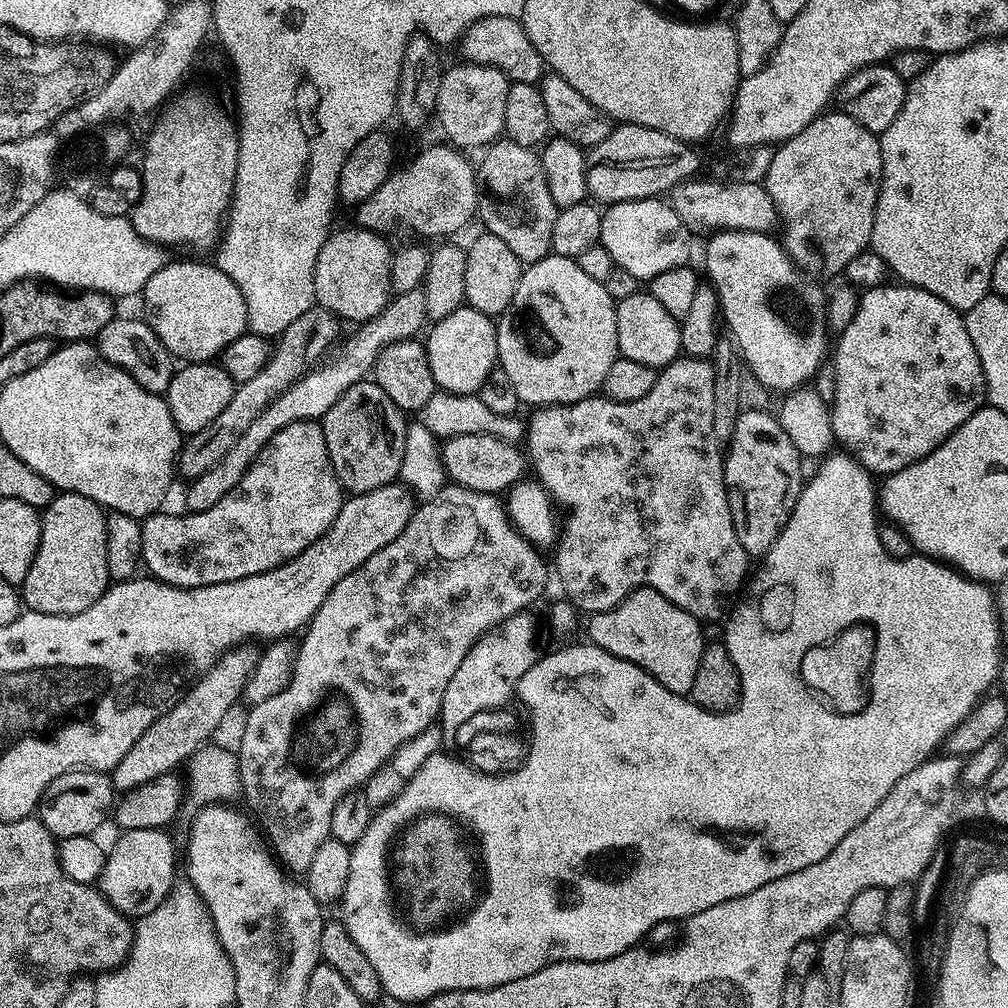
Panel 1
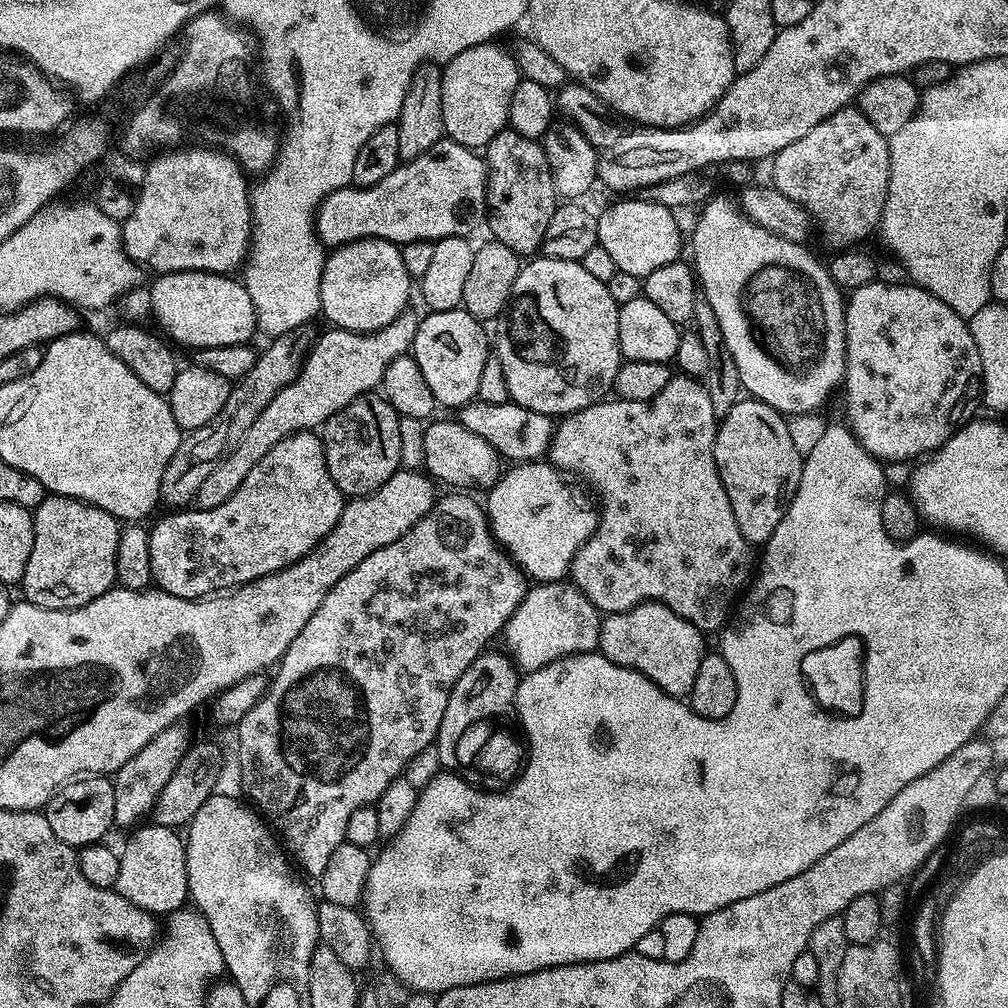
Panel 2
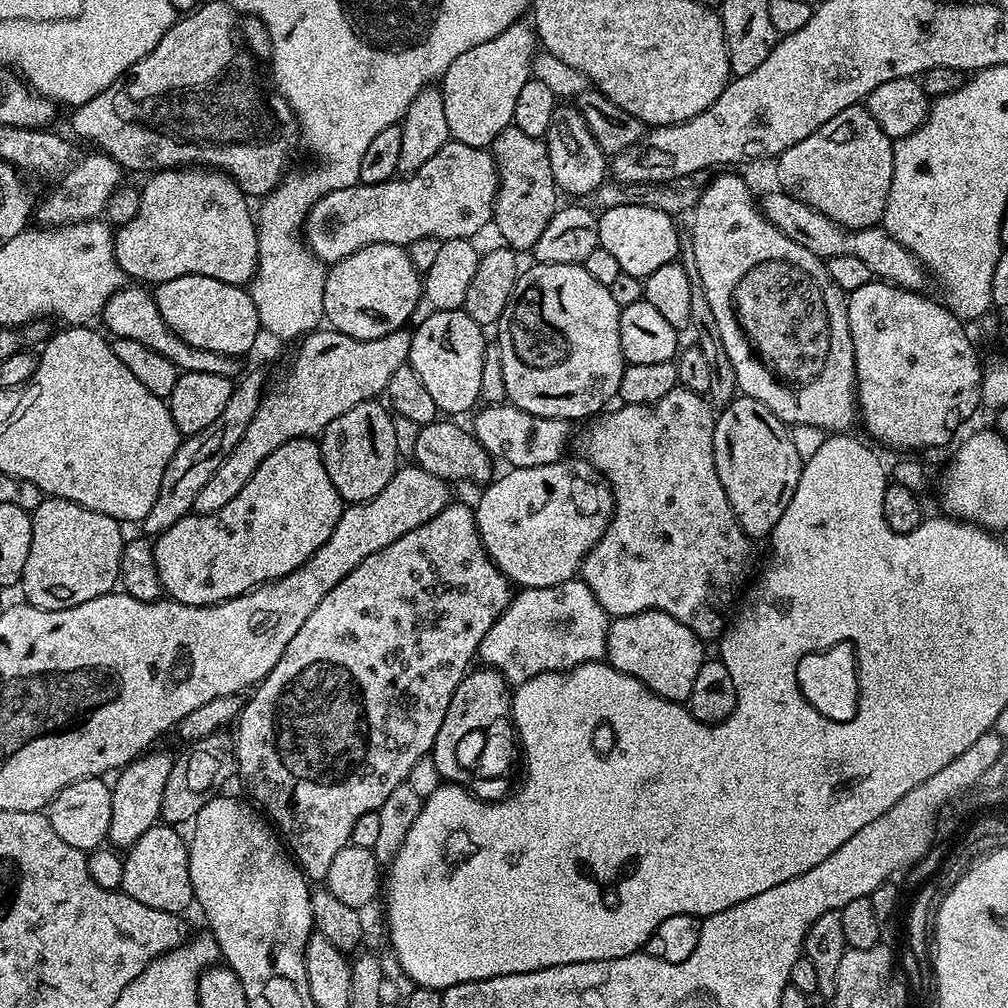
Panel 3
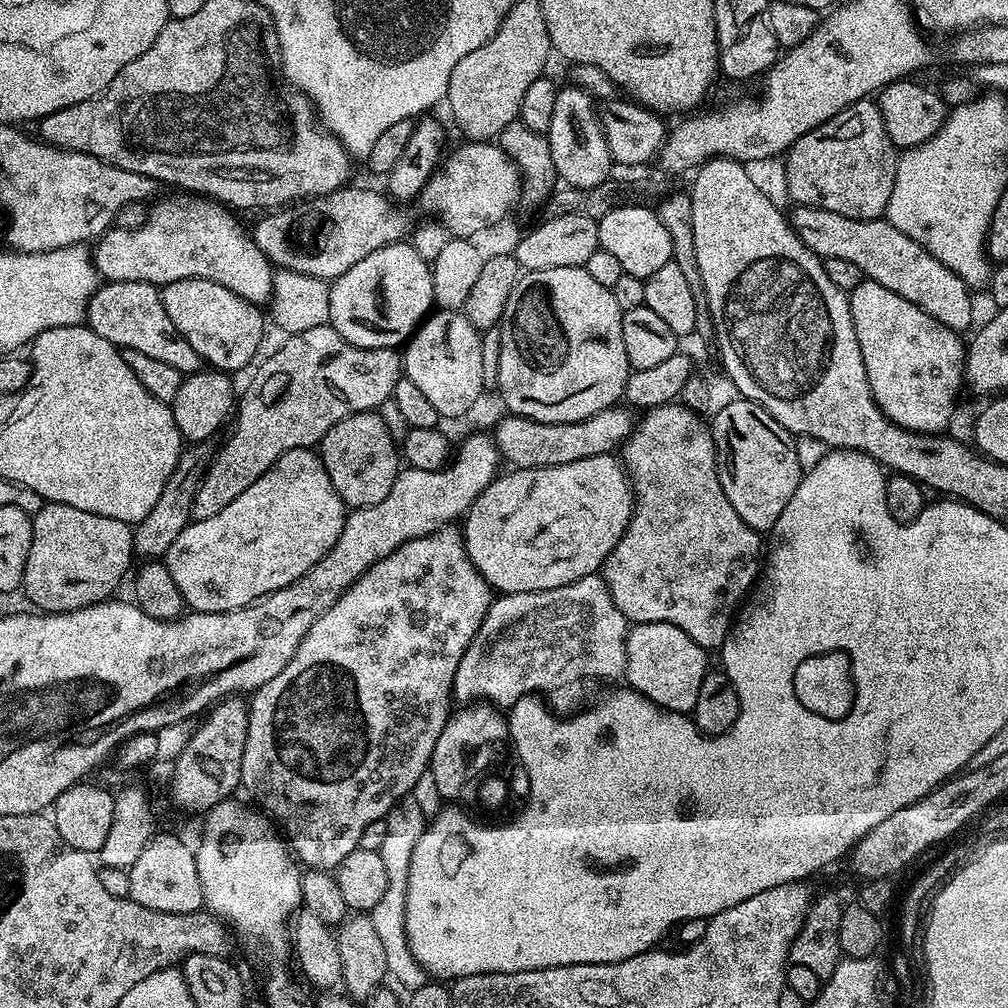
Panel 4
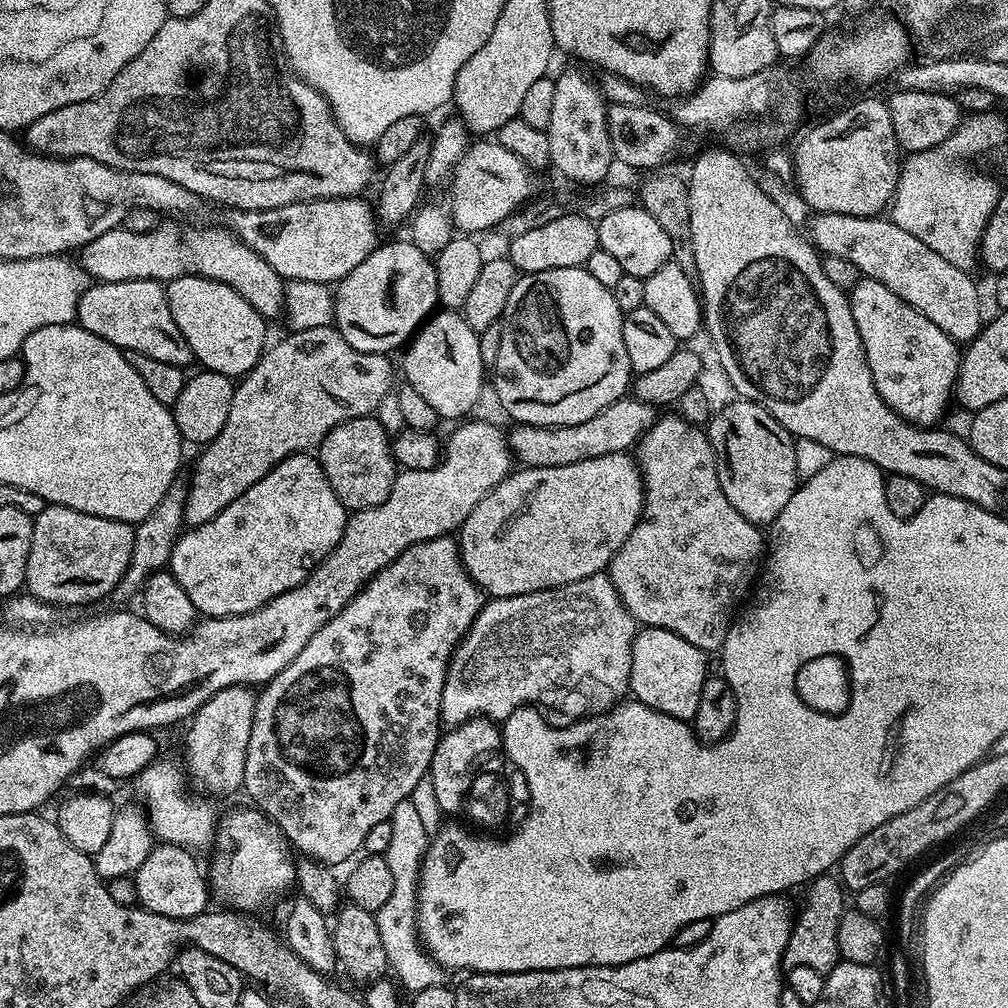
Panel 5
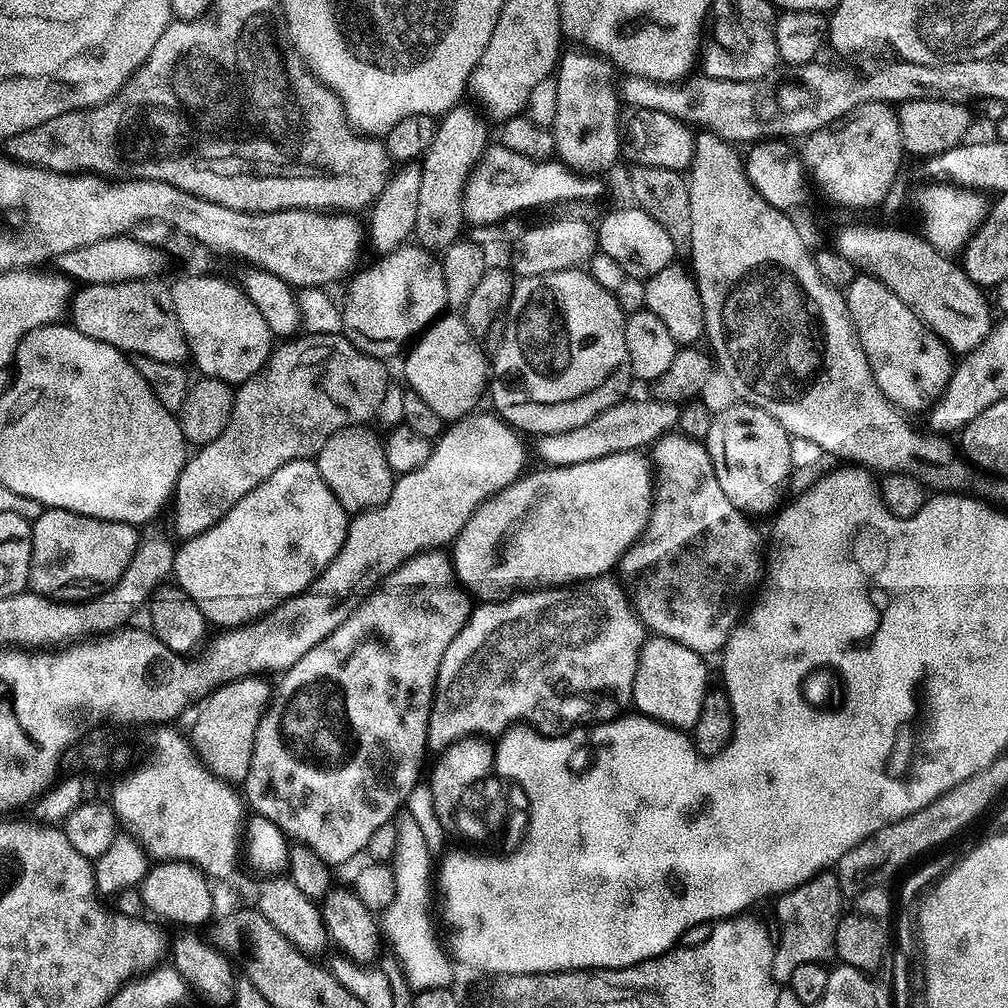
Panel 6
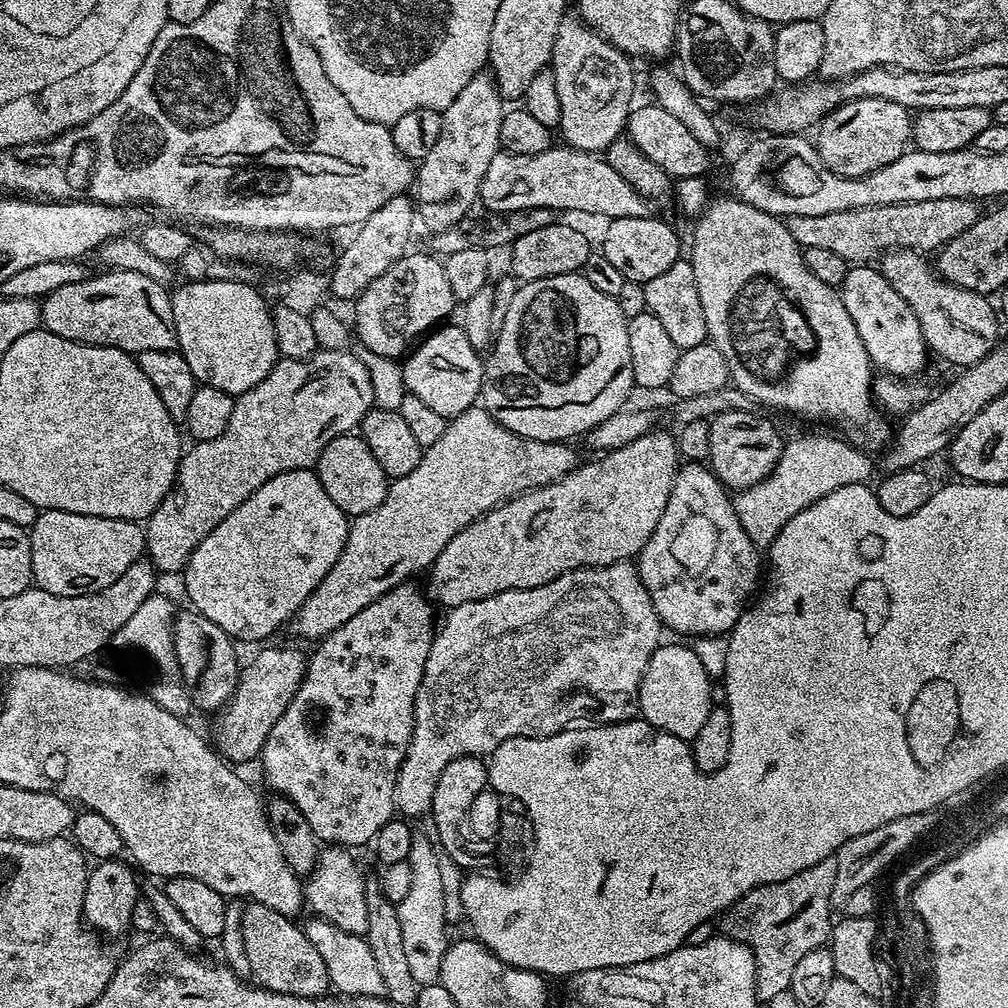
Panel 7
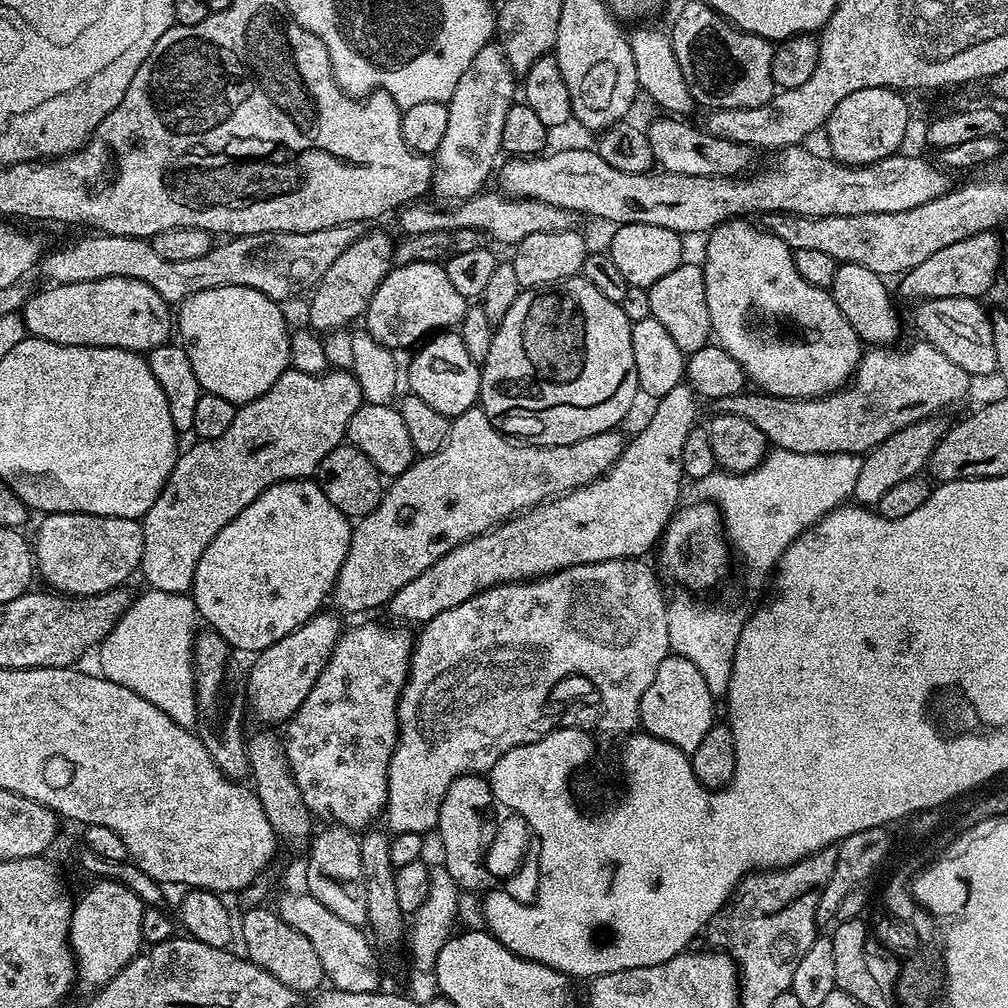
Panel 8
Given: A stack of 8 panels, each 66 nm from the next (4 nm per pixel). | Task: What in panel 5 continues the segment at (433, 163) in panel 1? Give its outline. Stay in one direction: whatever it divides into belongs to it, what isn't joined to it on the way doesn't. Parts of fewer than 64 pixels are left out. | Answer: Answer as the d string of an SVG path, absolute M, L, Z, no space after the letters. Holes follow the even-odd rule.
M495 142L473 143L450 177L453 225L464 234L484 232L487 228L495 229L531 197L528 196L532 192L531 175L533 173L528 165L522 163L510 150L506 150L506 146ZM342 196L339 200L305 200L265 212L228 210L223 213L227 231L261 256L285 281L305 280L335 285L358 262L378 247L378 216L364 198Z

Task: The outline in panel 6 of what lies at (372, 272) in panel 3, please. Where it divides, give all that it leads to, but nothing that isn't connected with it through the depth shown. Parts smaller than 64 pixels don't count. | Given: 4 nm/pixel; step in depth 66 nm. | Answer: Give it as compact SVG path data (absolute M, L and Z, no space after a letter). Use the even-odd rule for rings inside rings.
M419 246L396 248L393 252L383 253L377 259L380 260L377 264L370 265L356 277L353 275L347 281L348 297L342 300L347 339L369 356L385 358L384 356L394 355L404 343L407 345L417 334L423 333L424 329L449 307L442 266L440 260L432 256L435 255L429 249Z

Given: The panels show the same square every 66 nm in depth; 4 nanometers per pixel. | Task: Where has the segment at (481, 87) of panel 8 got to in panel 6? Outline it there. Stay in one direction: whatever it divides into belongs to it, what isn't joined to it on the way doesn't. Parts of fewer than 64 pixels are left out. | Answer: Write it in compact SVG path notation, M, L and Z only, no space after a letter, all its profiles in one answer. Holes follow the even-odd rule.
M467 102L453 106L439 117L434 142L430 142L420 164L422 187L418 189L418 218L414 233L415 239L420 239L417 240L419 247L443 250L461 239L460 227L466 224L464 188L472 169L489 147L488 124Z

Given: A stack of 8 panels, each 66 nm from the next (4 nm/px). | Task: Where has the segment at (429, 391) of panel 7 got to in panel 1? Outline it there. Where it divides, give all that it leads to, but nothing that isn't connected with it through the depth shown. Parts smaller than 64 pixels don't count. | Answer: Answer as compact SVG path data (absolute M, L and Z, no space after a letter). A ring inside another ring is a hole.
M465 306L454 310L454 314L435 321L431 327L427 329L426 347L437 389L463 396L479 393L482 382L486 382L498 364L493 317Z

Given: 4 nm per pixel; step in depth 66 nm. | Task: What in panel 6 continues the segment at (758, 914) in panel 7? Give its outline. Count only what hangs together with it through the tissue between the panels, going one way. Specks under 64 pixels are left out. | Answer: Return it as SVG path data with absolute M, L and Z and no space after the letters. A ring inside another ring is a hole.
M825 870L818 872L814 878L810 878L805 884L799 884L794 890L784 893L783 896L775 897L776 920L780 923L780 937L775 937L774 960L772 962L772 978L777 985L787 985L790 974L794 974L797 966L802 966L806 962L815 964L827 961L827 956L833 955L836 947L836 931L838 922L842 915L840 907L846 904L846 897L840 892L840 883L835 871Z

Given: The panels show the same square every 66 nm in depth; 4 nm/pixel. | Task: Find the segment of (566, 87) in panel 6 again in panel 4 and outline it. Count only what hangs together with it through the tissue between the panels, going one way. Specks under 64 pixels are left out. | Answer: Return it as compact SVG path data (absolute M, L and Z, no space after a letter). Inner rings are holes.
M575 86L561 87L556 94L554 114L546 133L550 154L554 158L556 175L567 187L588 188L598 186L613 175L614 161L600 129L592 96Z

